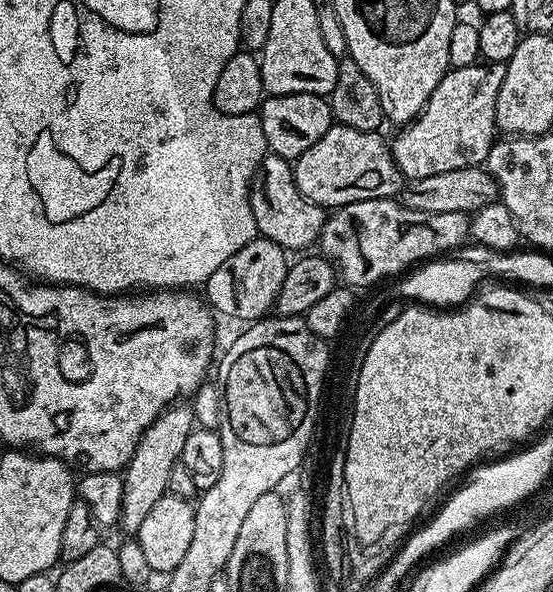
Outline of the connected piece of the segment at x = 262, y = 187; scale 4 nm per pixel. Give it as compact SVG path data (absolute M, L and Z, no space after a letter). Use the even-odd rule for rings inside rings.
M272 153L266 154L249 189L249 204L255 217L258 236L275 241L285 248L286 252L304 252L312 248L309 247L312 243L314 246L320 240L321 230L327 218L326 208L312 203L307 197L303 197L303 193L299 193L297 183L293 180L290 160Z

